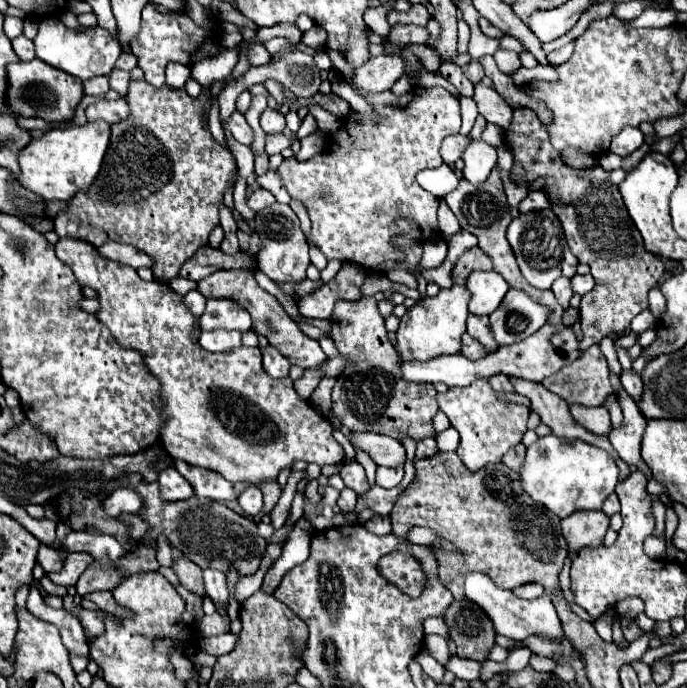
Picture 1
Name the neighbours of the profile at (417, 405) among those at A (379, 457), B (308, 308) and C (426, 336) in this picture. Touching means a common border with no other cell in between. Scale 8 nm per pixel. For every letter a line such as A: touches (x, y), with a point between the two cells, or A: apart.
A: touches (379, 433)
B: touches (344, 300)
C: touches (398, 354)

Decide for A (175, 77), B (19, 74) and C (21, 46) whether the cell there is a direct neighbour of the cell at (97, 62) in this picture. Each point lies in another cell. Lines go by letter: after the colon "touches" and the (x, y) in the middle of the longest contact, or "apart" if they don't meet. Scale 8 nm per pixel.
A: apart
B: touches (59, 68)
C: touches (34, 49)

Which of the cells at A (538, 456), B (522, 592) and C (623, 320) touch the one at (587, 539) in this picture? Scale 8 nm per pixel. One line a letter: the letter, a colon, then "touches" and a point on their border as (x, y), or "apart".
A: touches (580, 511)
B: apart
C: apart

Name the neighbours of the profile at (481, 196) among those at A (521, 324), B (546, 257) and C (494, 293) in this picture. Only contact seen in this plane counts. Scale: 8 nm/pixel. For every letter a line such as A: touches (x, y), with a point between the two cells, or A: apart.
A: touches (534, 300)
B: touches (517, 262)
C: touches (502, 276)

